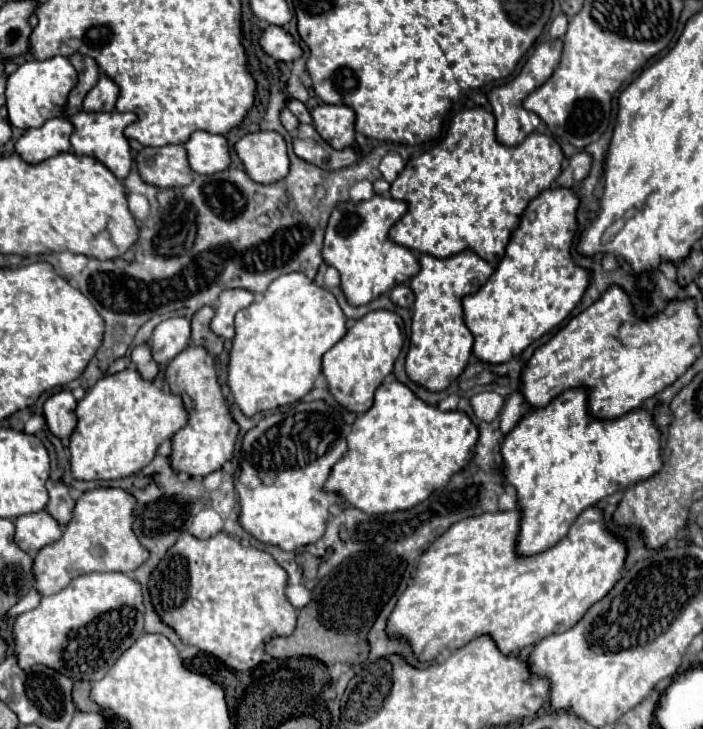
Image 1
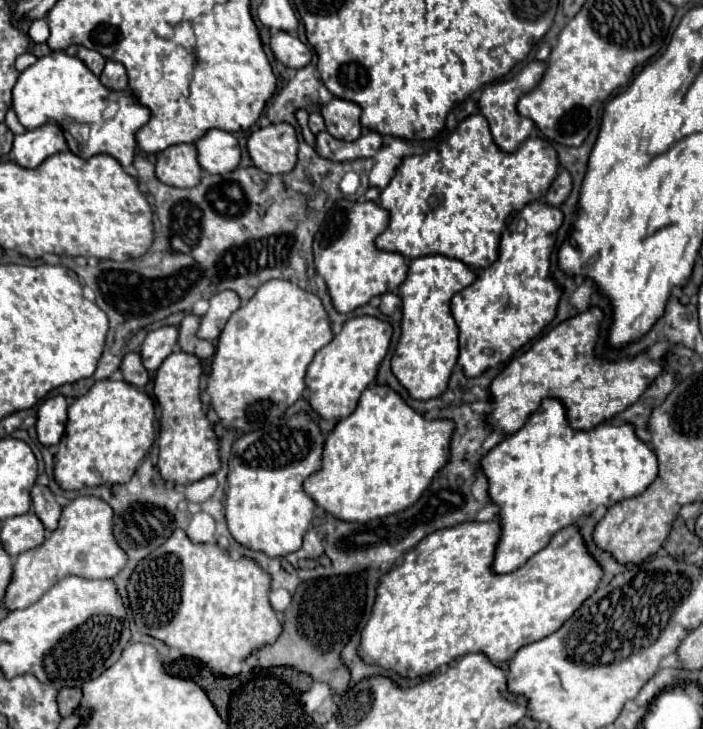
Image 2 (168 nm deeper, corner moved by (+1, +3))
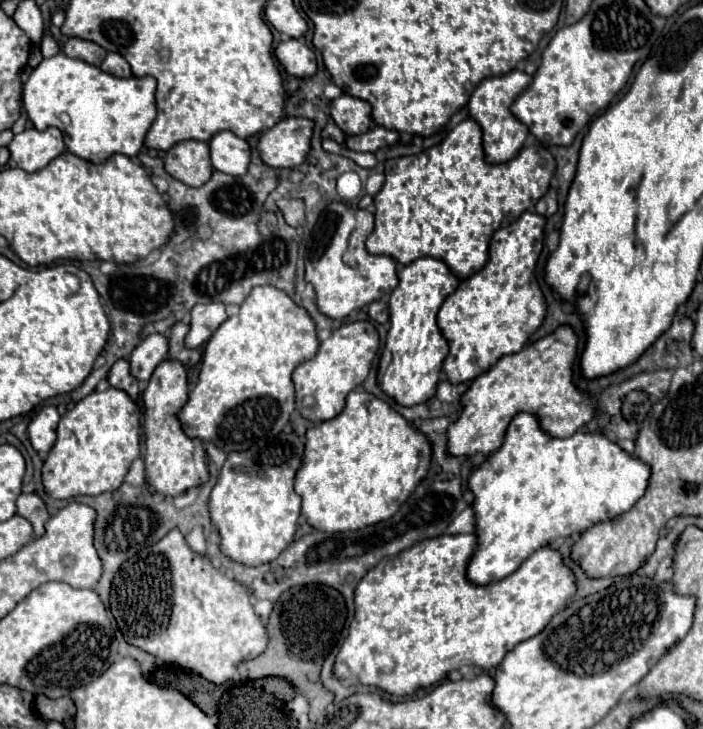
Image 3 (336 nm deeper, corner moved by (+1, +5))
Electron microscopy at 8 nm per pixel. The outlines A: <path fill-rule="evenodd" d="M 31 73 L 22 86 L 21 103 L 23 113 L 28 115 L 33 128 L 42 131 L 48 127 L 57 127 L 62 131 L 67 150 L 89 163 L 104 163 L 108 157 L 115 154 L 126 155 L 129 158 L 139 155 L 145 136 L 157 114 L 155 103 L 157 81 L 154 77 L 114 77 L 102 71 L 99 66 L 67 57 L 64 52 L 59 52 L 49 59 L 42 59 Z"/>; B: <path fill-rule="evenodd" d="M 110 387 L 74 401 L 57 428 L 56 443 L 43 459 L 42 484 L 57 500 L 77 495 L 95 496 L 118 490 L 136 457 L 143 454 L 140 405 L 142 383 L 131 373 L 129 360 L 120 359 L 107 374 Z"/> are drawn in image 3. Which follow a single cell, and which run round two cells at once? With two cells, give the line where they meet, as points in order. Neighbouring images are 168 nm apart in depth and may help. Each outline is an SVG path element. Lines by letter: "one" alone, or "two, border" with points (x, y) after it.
A: one
B: two, border (110, 386), (121, 388), (139, 403)

